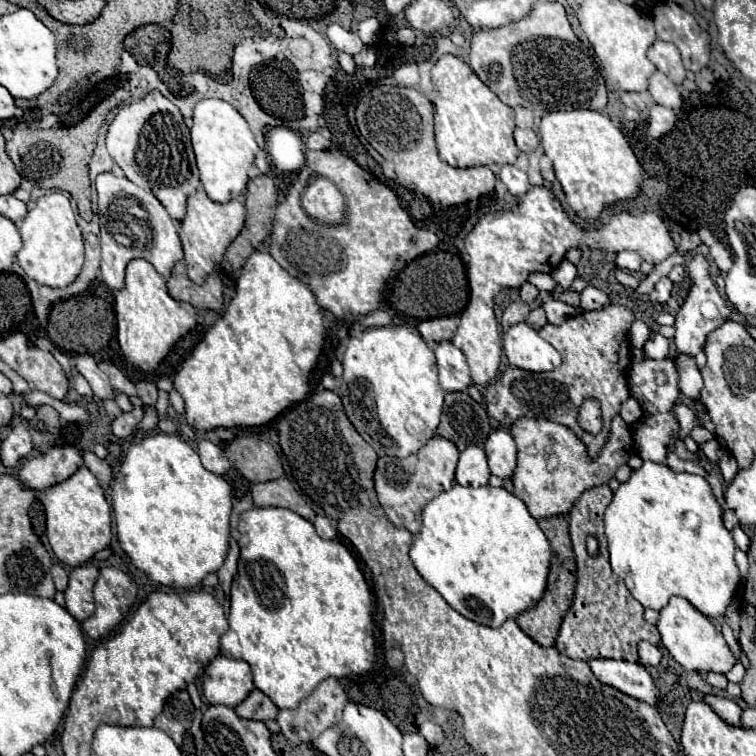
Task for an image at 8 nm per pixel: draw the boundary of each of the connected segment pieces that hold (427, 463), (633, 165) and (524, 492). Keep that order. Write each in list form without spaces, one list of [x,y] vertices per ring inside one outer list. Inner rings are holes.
[[[437,434],[415,454],[407,458],[391,458],[381,456],[375,468],[375,492],[379,504],[383,506],[391,524],[407,528],[411,534],[419,532],[421,526],[421,510],[423,506],[435,498],[437,494],[449,490],[455,482],[455,466],[457,466],[459,450],[447,438],[439,438]]]
[[[595,110],[545,112],[539,134],[545,154],[553,160],[555,176],[563,186],[567,202],[581,218],[597,218],[605,206],[617,200],[635,198],[645,172],[627,138],[609,116]]]
[[[619,414],[613,420],[609,442],[605,444],[597,460],[589,460],[587,454],[583,454],[583,446],[575,446],[575,434],[567,426],[559,426],[549,420],[521,418],[519,422],[515,422],[515,426],[511,426],[511,434],[513,440],[517,442],[517,468],[513,474],[513,486],[515,486],[513,494],[525,502],[533,518],[569,514],[575,500],[585,490],[607,484],[615,476],[615,470],[621,464],[625,464],[635,452],[631,426],[627,426]],[[547,454],[557,456],[559,464],[555,470],[547,468]]]

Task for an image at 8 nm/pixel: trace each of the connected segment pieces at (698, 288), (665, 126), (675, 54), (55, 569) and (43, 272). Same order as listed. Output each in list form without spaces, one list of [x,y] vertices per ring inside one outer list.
[[[695,254],[691,260],[687,260],[687,276],[689,276],[689,294],[683,302],[683,306],[679,308],[677,316],[675,316],[675,348],[681,354],[691,354],[695,356],[699,350],[703,350],[705,346],[705,338],[709,332],[713,332],[715,328],[723,326],[733,310],[729,306],[729,302],[719,294],[715,282],[709,276],[709,260],[703,254]]]
[[[659,104],[649,108],[647,126],[649,126],[649,134],[653,138],[659,138],[665,132],[669,132],[673,128],[673,124],[675,124],[675,112],[671,108],[665,108],[665,106],[659,106]]]
[[[657,40],[651,48],[649,48],[649,60],[657,66],[657,70],[661,70],[671,82],[681,84],[685,80],[685,68],[681,62],[681,54],[679,48],[671,42],[663,42]]]
[[[53,564],[53,566],[51,566],[51,574],[53,574],[55,588],[57,588],[57,590],[65,590],[65,588],[67,588],[67,582],[69,582],[69,574],[67,574],[67,570],[61,568],[59,564]]]
[[[63,192],[41,196],[27,212],[23,222],[17,224],[23,246],[17,252],[17,262],[29,278],[51,288],[65,288],[71,284],[83,266],[83,238],[75,222],[69,198]]]

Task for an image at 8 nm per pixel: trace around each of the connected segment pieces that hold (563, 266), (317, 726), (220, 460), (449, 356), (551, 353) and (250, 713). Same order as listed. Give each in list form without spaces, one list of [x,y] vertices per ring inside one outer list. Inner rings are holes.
[[[563,260],[563,262],[557,266],[557,270],[551,272],[551,276],[553,276],[553,280],[557,282],[555,292],[563,292],[563,288],[567,288],[567,286],[573,284],[573,280],[575,280],[575,276],[577,276],[577,266],[571,264],[569,260]]]
[[[327,678],[323,680],[309,698],[305,698],[299,708],[295,710],[281,710],[279,716],[277,716],[277,724],[281,726],[281,732],[283,736],[293,744],[293,746],[299,746],[301,742],[313,742],[323,730],[335,726],[341,722],[341,714],[343,714],[343,708],[347,704],[347,694],[343,692],[341,684],[337,682],[337,678]]]
[[[199,440],[199,446],[197,446],[197,454],[201,458],[201,464],[209,470],[209,472],[215,472],[215,474],[225,474],[229,468],[231,468],[231,462],[225,458],[223,454],[223,448],[209,442],[209,440]]]
[[[441,342],[435,350],[435,356],[441,388],[445,392],[465,392],[471,384],[471,378],[463,352],[453,342]]]
[[[519,322],[503,332],[503,350],[511,366],[529,372],[547,372],[561,364],[559,352],[525,322]]]
[[[253,690],[239,706],[235,706],[235,714],[241,718],[249,718],[249,720],[275,720],[279,708],[261,692],[261,690]]]

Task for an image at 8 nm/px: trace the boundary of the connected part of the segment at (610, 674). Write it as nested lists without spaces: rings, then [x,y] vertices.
[[[595,658],[595,660],[591,660],[591,672],[597,676],[599,682],[621,690],[621,692],[629,694],[631,698],[659,706],[657,688],[649,676],[649,672],[643,668],[643,664],[635,664],[635,662],[627,662],[627,660]]]

